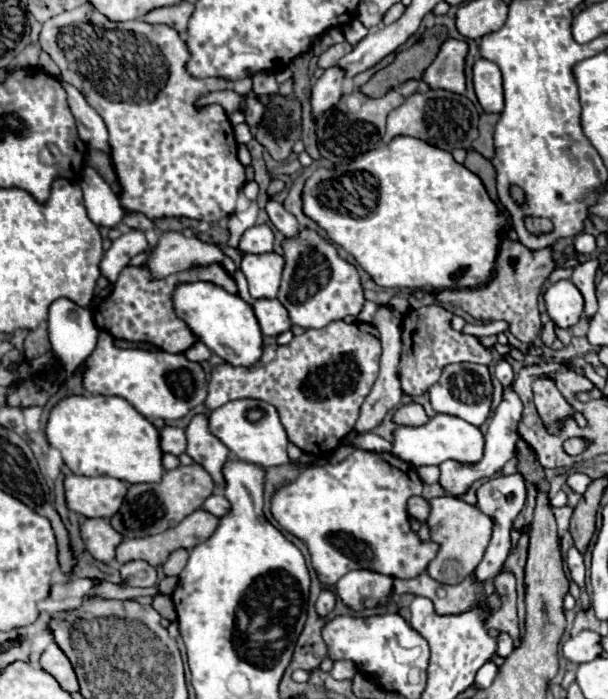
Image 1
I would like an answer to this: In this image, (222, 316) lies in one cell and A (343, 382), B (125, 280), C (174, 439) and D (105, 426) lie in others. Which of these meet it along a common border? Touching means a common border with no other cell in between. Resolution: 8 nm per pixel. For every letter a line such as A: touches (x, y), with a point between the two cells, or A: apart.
A: touches (249, 364)
B: touches (188, 281)
C: apart
D: apart

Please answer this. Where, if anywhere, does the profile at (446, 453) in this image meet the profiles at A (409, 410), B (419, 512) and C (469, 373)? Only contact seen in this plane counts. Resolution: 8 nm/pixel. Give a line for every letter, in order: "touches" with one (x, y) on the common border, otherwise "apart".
A: touches (413, 424)
B: apart
C: touches (461, 419)

